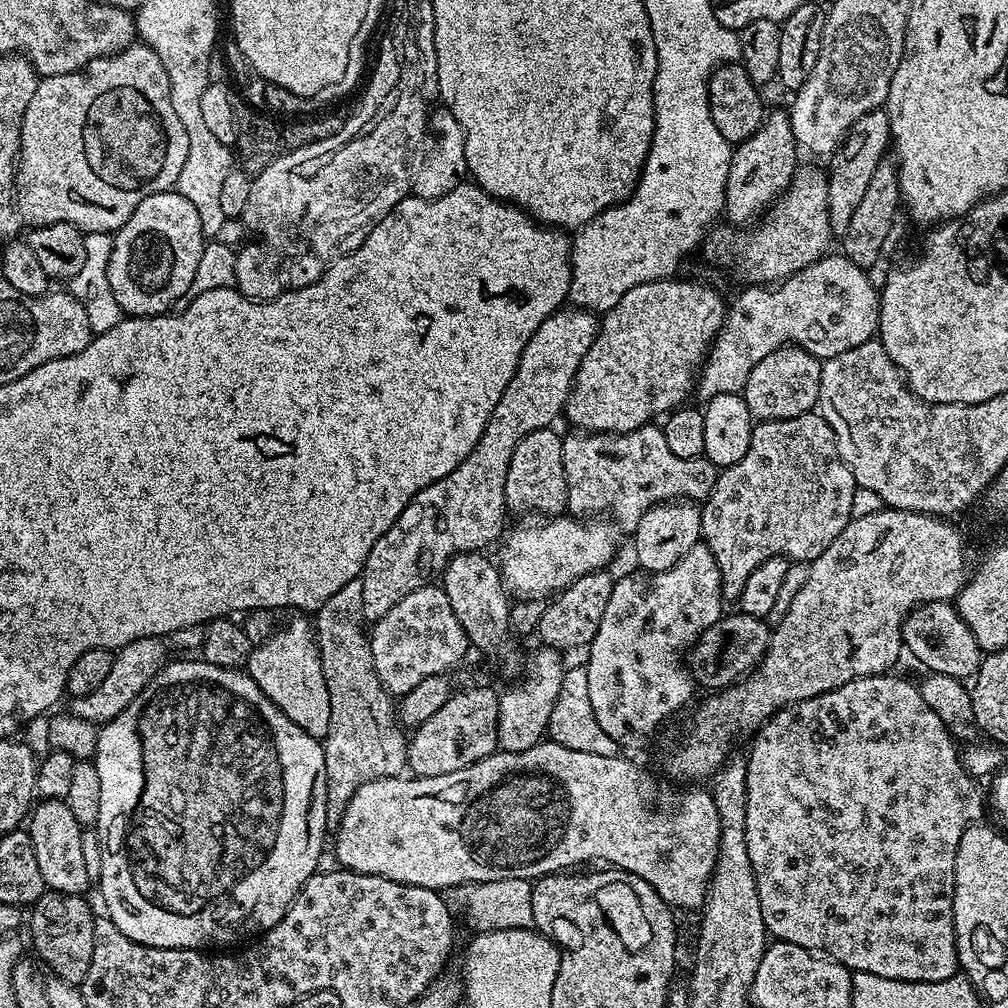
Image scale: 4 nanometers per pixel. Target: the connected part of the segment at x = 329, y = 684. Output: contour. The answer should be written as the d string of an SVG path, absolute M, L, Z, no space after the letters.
M346 582L338 594L326 598L326 602L314 615L316 647L320 650L322 674L326 678L326 690L330 690L330 730L324 735L324 757L326 758L326 806L329 821L339 821L346 810L354 790L371 780L387 776L400 776L408 767L408 741L405 729L398 719L398 708L394 697L382 686L374 670L372 645L366 631L362 610L362 582Z

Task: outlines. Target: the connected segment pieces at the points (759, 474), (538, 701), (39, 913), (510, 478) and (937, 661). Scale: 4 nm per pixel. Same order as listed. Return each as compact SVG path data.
M810 411L806 413L805 416L799 416L798 418L759 421L759 423L753 427L750 446L746 450L746 454L742 454L742 458L738 458L738 462L734 462L734 466L723 469L723 471L717 475L716 484L712 488L712 493L708 495L707 500L703 501L702 507L700 508L700 535L702 542L707 545L710 552L714 554L714 560L718 562L718 570L722 578L722 590L720 594L724 597L725 601L739 601L742 590L746 586L746 578L750 578L750 574L754 574L754 570L758 570L758 566L762 566L762 562L766 562L766 558L783 556L785 558L791 558L796 562L811 562L817 560L817 558L828 549L830 542L837 540L842 534L844 527L854 519L852 507L854 506L856 489L854 474L850 474L846 462L842 462L842 458L838 454L834 430L830 430L830 426L815 411Z
M540 646L540 649L529 660L527 657L526 675L519 682L516 682L521 682L521 684L516 684L513 688L508 688L505 692L501 691L499 693L500 709L498 710L498 730L496 731L496 746L499 751L525 752L545 739L548 723L550 722L550 714L554 710L554 702L558 698L558 690L562 690L562 678L566 671L566 663L564 664L564 660L560 656L563 655L557 649Z
M45 890L42 898L31 905L32 948L35 959L51 975L60 980L79 986L90 970L90 958L94 954L94 926L97 917L92 916L92 908L84 901L83 895Z
M552 426L539 428L526 434L526 438L522 438L522 442L518 442L518 446L514 446L514 454L510 458L510 470L506 470L506 498L504 503L509 513L532 512L528 514L535 514L540 518L551 518L561 515L567 509L566 466L562 466L564 442L561 433L556 433L556 430Z
M935 600L912 609L904 619L904 648L912 651L913 658L925 664L929 673L950 675L963 682L975 677L982 659L982 650L974 634L970 634L970 626L960 617L955 603L947 600Z

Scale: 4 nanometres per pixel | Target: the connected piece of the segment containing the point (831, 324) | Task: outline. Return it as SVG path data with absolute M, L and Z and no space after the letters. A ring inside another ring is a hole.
M825 254L820 259L814 261L810 266L806 266L802 270L795 272L793 276L787 276L785 280L781 280L775 286L748 286L745 287L745 292L737 298L736 301L727 305L724 314L724 325L720 328L720 333L717 334L716 339L710 345L710 351L706 357L706 363L702 368L702 377L709 384L712 396L718 394L730 394L735 392L737 394L743 393L746 386L746 378L750 378L750 370L754 370L754 366L758 366L758 362L762 362L762 358L766 358L766 354L770 354L774 350L785 346L795 346L804 348L811 356L816 357L817 360L823 362L834 358L838 354L846 354L846 350L854 350L854 346L862 346L862 342L873 339L880 330L880 294L877 285L872 285L872 280L865 269L860 268L854 262L850 262L843 254Z

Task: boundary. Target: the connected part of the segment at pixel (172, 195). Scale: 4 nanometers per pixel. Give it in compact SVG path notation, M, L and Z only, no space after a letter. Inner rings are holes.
M177 190L150 194L114 233L108 277L121 313L162 316L173 307L175 300L183 301L192 288L205 243L194 203L188 202Z

